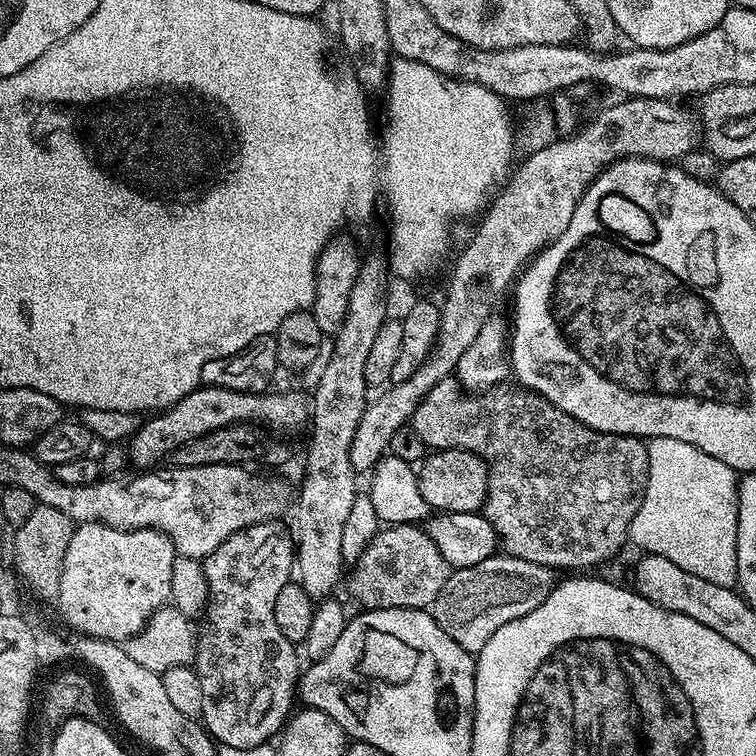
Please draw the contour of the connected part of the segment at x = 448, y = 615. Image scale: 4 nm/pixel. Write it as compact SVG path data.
M497 554L457 568L460 569L449 575L448 586L438 594L430 611L442 630L446 630L462 650L473 654L479 654L482 646L494 638L494 630L502 630L506 622L514 622L542 606L558 583L553 569L507 554Z

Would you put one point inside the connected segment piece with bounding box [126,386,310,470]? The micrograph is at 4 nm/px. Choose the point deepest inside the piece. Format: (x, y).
(208, 409)

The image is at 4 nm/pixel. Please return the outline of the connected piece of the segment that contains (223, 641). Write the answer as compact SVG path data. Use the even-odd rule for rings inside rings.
M279 519L264 520L260 524L238 530L238 534L230 534L230 538L226 538L226 542L222 542L222 546L218 546L218 550L211 552L202 562L206 582L208 583L208 600L202 611L204 625L201 628L199 625L198 635L196 637L194 669L196 668L196 676L200 679L200 712L204 715L204 720L202 719L203 727L206 729L208 735L220 746L254 747L259 744L269 743L273 739L271 736L276 731L277 735L287 725L294 712L292 700L294 704L298 696L298 685L302 675L302 663L300 664L299 658L296 657L296 652L298 652L297 645L289 642L286 634L282 634L282 629L278 626L278 622L274 622L274 601L278 599L278 594L282 591L282 586L290 583L290 577L294 572L294 536L289 529L287 532L280 523L281 521Z

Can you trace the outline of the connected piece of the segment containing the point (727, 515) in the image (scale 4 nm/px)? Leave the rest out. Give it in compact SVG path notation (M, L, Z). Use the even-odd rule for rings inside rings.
M661 436L651 437L647 441L648 445L648 481L644 487L644 497L638 506L638 514L634 514L634 522L630 522L628 531L629 541L637 544L641 553L649 556L661 556L670 558L674 566L682 566L686 574L698 574L698 578L706 578L706 582L714 582L714 586L723 588L736 588L736 575L738 574L738 474L726 462L714 458L714 454L706 454L706 450L698 450L698 446L690 446L690 442L682 442L678 438L662 438Z

